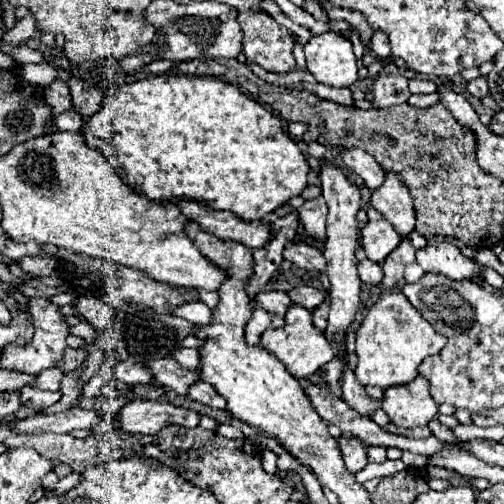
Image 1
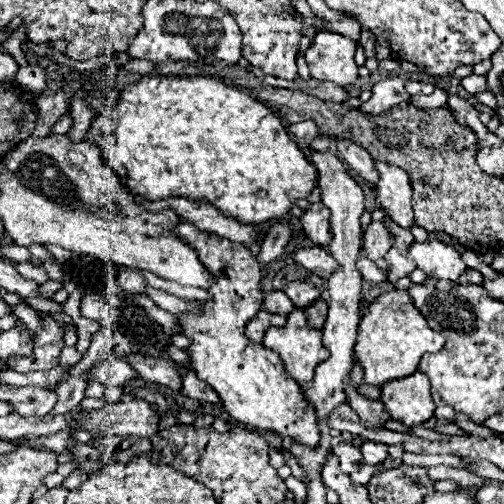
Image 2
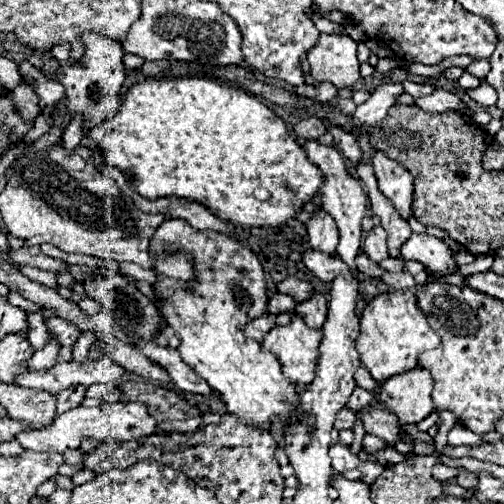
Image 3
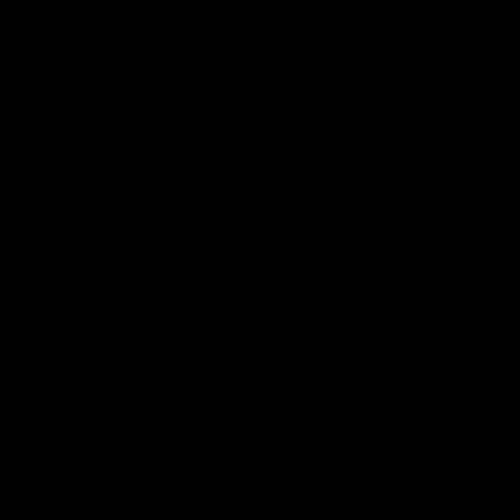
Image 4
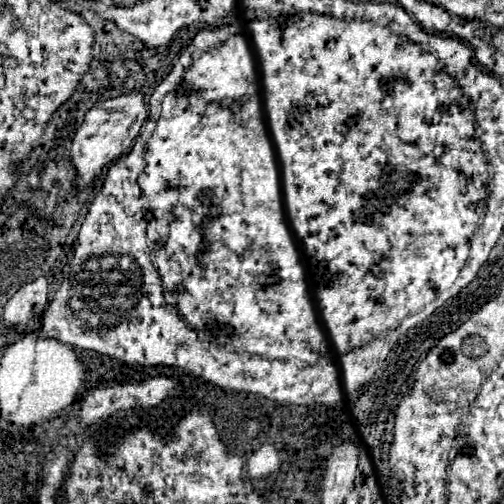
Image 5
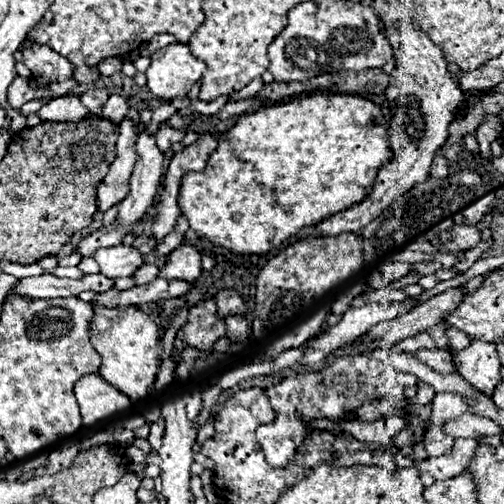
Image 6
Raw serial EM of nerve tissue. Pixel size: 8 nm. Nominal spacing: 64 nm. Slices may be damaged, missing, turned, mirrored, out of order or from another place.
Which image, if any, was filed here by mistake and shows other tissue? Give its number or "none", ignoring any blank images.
5

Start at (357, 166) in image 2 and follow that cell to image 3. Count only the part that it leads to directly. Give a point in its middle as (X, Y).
(347, 142)

